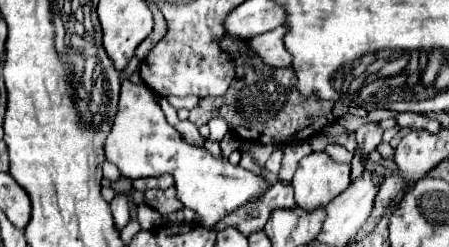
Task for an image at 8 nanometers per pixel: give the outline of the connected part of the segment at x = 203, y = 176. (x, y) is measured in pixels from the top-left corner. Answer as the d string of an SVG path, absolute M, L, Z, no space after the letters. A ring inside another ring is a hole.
M128 79L122 81L118 111L112 121L110 135L104 141L104 157L114 163L122 175L130 179L172 175L176 181L176 195L186 209L202 217L204 227L216 225L226 213L246 205L252 197L260 197L270 189L270 183L252 171L232 165L228 159L212 157L206 149L188 145L184 137L166 121L152 91L138 87Z

